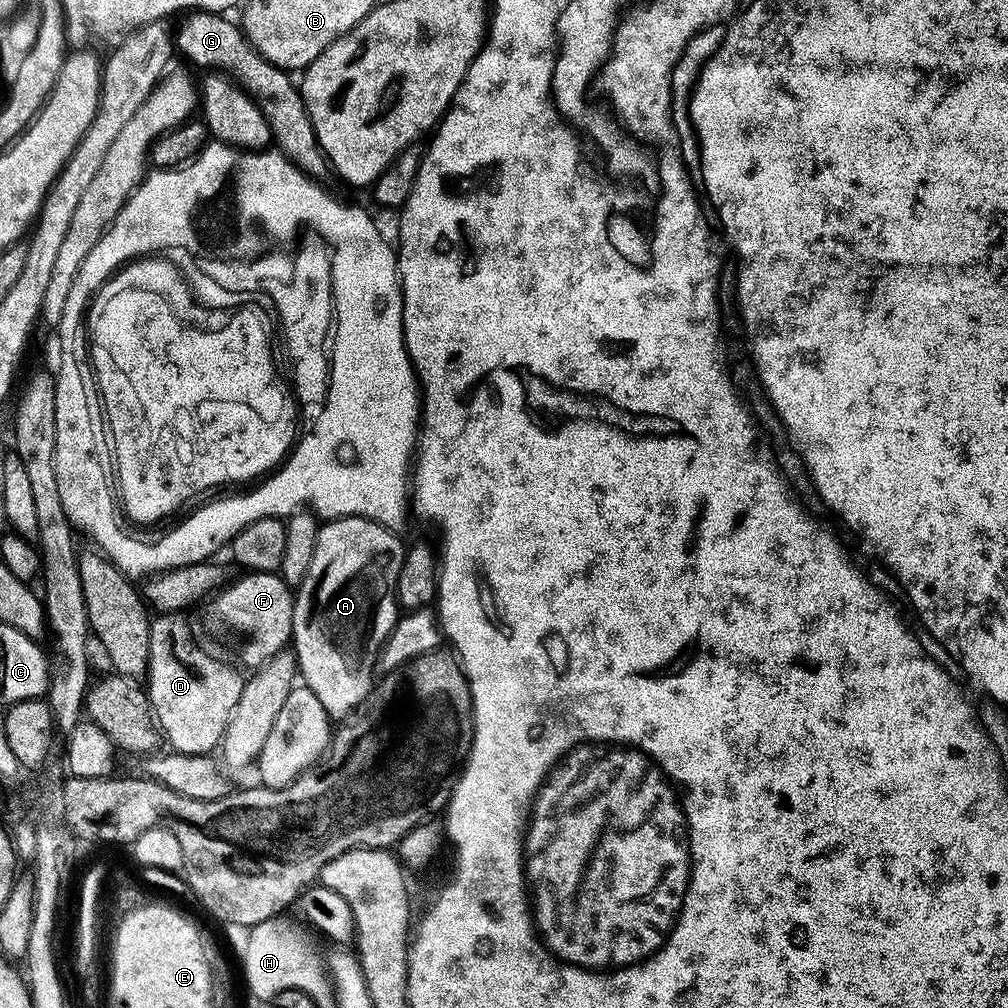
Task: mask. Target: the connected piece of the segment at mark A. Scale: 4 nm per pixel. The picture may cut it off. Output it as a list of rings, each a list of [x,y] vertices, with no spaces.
[[[341,516],[339,520],[329,520],[321,523],[316,533],[314,558],[310,562],[310,570],[306,574],[304,581],[300,583],[300,587],[295,589],[294,592],[294,603],[292,605],[292,639],[290,644],[296,653],[298,672],[302,680],[304,676],[303,683],[316,695],[318,702],[322,702],[322,706],[326,710],[328,717],[336,722],[343,720],[349,711],[355,708],[359,701],[366,699],[368,693],[372,691],[374,687],[372,668],[374,672],[378,664],[380,647],[384,645],[384,639],[387,638],[384,632],[390,635],[392,631],[388,628],[388,624],[394,626],[398,619],[396,579],[400,573],[400,567],[404,565],[406,544],[403,544],[392,532],[395,531],[393,531],[391,527],[377,524],[375,520],[368,520],[365,516]]]

